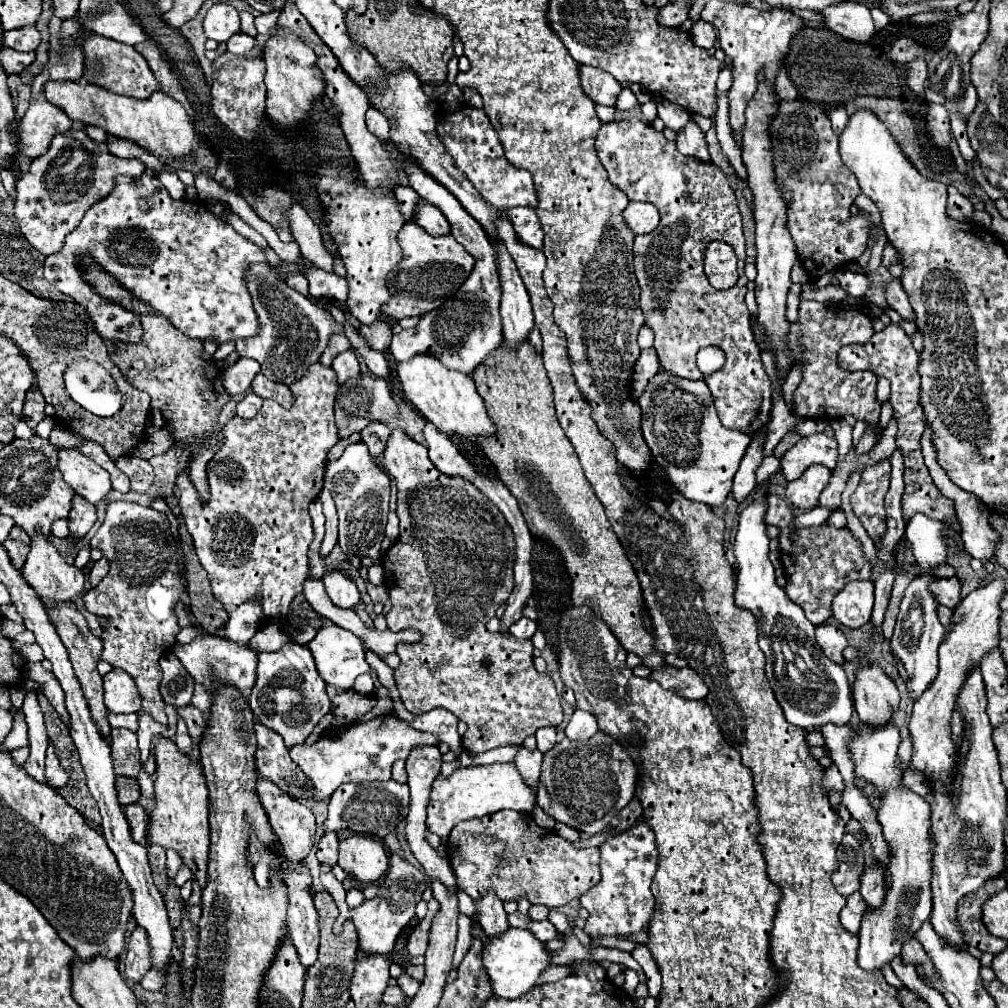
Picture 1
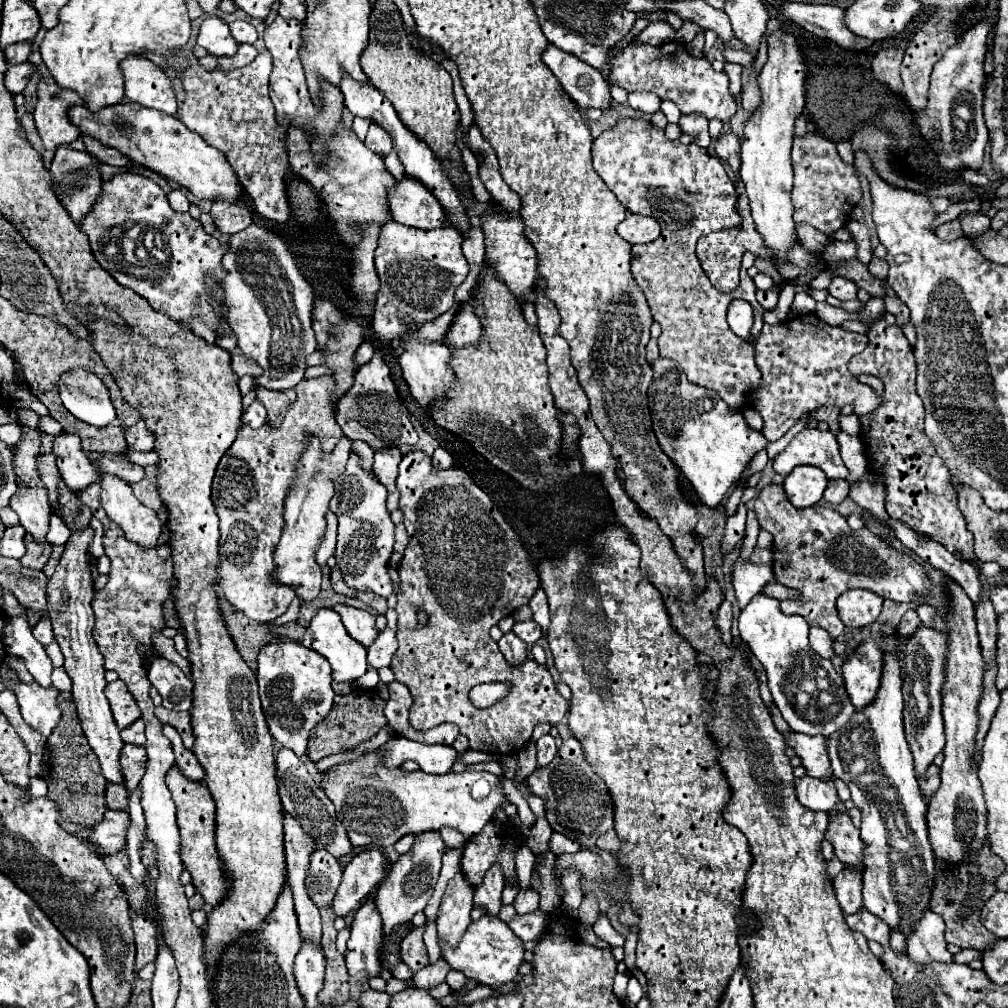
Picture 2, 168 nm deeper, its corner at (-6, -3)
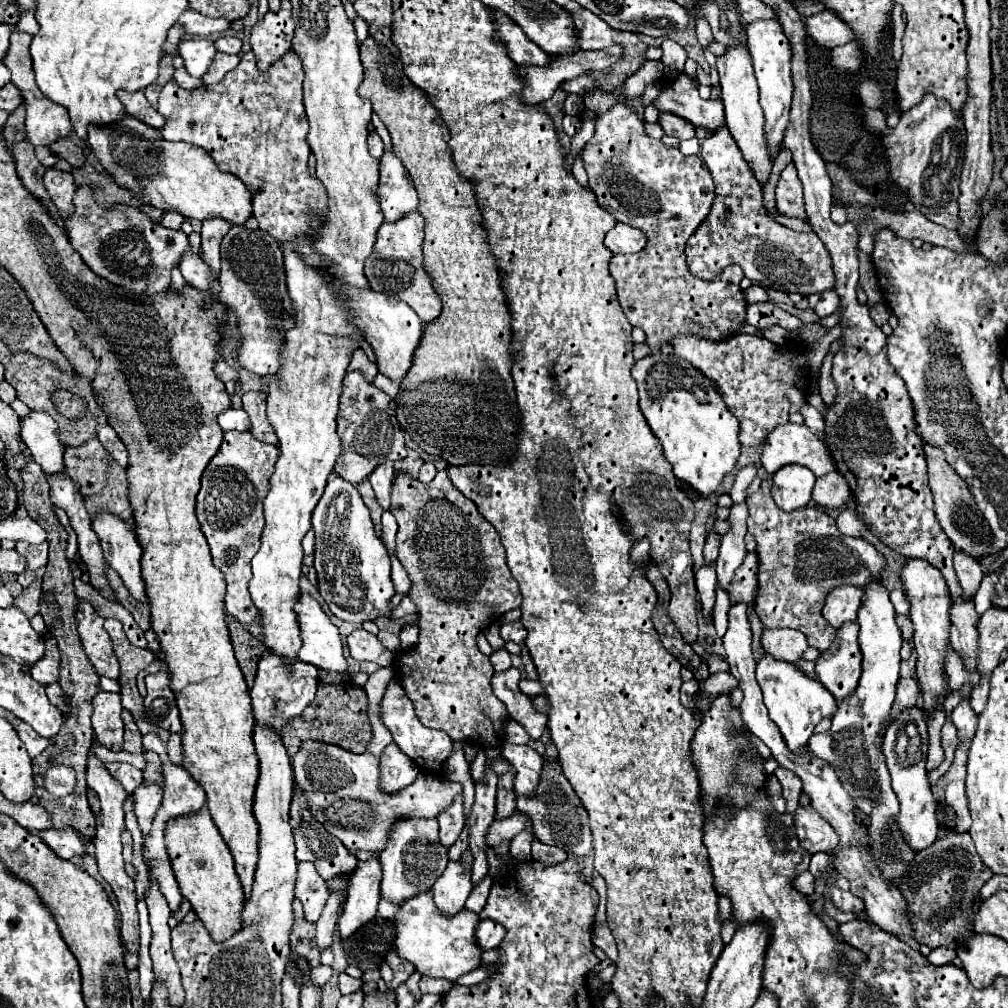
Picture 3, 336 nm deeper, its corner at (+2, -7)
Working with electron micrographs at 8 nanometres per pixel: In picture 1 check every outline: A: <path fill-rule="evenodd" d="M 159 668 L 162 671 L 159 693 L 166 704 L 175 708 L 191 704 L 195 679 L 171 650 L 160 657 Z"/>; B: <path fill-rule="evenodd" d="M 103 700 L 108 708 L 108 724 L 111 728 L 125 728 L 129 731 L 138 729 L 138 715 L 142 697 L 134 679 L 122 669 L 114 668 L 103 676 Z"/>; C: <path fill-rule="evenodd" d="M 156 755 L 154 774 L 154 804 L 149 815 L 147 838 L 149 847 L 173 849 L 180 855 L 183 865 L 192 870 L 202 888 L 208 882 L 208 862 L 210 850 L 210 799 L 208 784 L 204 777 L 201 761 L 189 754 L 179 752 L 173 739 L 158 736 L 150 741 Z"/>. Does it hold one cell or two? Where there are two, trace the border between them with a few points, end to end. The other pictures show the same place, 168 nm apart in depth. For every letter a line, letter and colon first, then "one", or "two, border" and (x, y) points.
A: one
B: two, border (109, 713), (131, 712), (136, 714)
C: one

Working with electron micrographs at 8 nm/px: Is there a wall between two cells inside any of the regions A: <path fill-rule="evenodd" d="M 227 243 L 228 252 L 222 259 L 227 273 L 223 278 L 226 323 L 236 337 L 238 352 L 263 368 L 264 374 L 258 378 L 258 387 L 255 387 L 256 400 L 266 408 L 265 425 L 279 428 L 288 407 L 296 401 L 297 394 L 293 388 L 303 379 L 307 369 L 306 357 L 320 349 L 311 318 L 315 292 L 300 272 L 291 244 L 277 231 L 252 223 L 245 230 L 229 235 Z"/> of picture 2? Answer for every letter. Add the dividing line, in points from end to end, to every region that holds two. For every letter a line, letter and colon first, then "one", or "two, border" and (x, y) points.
A: two, border (258, 387), (262, 386), (275, 390), (292, 389)

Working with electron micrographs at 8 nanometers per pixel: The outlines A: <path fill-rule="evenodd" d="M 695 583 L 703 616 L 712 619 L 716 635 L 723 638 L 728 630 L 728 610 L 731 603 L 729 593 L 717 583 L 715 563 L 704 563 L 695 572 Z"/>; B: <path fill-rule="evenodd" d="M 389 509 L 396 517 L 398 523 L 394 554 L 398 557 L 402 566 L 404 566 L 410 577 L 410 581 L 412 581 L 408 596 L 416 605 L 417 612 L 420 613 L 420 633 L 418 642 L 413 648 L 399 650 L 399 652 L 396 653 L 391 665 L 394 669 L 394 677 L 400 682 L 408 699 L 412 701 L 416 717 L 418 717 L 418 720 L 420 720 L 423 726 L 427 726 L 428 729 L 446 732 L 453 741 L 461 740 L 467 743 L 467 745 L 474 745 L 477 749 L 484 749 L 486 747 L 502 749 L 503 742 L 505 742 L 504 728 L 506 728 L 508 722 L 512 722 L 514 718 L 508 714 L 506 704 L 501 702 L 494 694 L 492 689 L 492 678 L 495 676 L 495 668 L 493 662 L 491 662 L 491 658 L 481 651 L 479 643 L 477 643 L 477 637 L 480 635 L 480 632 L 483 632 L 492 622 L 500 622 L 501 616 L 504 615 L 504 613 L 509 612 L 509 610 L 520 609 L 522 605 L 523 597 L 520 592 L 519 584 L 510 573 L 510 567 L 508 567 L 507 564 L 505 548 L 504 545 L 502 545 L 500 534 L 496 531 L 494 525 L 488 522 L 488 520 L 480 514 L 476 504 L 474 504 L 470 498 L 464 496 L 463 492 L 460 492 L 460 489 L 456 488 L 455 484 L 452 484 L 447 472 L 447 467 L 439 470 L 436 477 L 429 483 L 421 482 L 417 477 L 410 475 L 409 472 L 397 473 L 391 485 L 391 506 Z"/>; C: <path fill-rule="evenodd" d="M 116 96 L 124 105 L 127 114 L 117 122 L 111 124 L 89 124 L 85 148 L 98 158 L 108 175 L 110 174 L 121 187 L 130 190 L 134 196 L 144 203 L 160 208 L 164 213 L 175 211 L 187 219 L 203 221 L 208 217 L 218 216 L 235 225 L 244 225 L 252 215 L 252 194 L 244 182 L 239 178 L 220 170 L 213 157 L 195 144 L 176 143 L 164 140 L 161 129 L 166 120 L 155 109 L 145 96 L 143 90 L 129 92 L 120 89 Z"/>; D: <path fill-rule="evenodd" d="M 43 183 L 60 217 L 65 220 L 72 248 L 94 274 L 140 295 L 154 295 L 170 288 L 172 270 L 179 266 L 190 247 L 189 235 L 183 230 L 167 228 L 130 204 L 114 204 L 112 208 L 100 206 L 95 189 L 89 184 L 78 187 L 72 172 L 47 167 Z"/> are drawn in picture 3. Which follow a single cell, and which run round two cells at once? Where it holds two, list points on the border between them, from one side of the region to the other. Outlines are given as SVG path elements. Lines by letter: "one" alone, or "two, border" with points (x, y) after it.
A: two, border (717, 583), (714, 600), (711, 617)
B: one
C: two, border (127, 114), (134, 115), (160, 130)
D: two, border (78, 187), (72, 196), (74, 211), (64, 219)

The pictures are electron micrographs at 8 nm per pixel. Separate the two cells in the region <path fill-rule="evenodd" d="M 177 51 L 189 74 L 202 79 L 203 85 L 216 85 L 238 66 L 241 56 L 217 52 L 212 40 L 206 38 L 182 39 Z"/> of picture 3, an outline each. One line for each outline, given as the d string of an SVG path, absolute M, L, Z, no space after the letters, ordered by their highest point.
M206 38L182 39L178 43L177 51L184 61L184 67L189 74L202 78L217 54L217 48L212 40Z
M217 52L212 65L208 68L207 72L202 75L203 85L216 85L224 76L228 75L232 69L238 66L241 56L237 54L225 54Z

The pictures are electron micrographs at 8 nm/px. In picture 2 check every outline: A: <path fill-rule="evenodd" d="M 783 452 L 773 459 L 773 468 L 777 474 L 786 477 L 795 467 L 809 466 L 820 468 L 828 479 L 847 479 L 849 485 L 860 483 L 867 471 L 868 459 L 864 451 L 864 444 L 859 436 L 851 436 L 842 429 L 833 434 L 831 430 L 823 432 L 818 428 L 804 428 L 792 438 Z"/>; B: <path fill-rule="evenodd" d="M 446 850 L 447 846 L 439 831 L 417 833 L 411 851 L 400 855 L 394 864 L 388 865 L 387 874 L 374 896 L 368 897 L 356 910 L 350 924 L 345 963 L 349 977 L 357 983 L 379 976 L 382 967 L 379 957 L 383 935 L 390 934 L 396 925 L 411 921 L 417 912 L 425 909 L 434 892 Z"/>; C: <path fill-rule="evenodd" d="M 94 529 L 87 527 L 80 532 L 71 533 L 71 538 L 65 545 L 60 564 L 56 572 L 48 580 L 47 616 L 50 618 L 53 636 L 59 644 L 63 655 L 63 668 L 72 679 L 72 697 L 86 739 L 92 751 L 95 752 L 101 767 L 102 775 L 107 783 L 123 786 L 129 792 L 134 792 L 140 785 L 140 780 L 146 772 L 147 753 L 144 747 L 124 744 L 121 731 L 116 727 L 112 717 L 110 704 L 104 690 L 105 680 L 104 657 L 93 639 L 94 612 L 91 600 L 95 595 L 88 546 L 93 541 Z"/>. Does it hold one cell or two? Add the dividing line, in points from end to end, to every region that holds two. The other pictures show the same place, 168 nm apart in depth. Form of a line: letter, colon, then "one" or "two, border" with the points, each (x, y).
A: two, border (835, 435), (841, 460), (848, 469), (847, 478)
B: two, border (374, 896), (375, 907), (381, 919), (382, 931), (384, 933)
C: two, border (125, 744), (120, 750), (118, 761), (126, 787)

